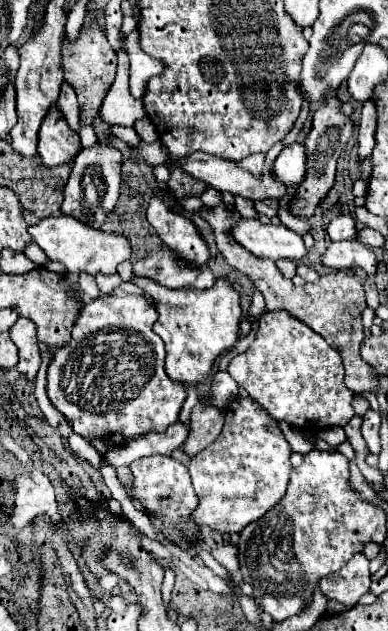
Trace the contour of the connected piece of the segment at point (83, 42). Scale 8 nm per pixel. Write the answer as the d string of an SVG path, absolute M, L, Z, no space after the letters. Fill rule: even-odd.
M83 22L79 38L75 42L69 42L67 38L63 40L61 66L63 66L65 82L69 86L73 86L73 90L79 98L79 104L83 110L81 122L91 124L103 104L105 94L109 92L109 88L115 80L115 74L117 74L117 54L111 50L111 44L107 42L103 30L99 26L95 26L93 22Z

